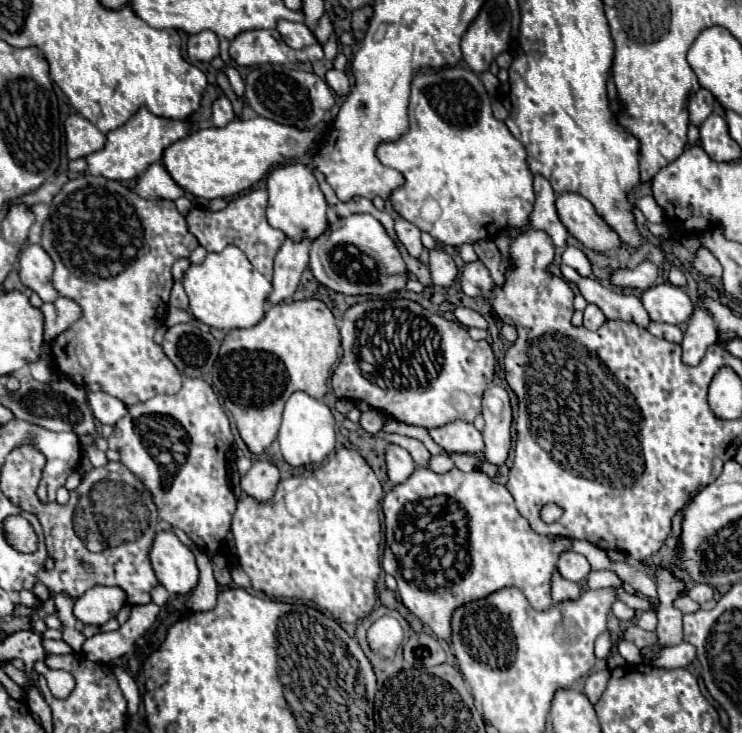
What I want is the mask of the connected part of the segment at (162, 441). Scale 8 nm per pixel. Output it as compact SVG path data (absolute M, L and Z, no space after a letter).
M183 379L183 385L175 395L159 395L129 405L127 415L115 423L115 429L109 437L109 447L117 447L121 463L133 475L137 475L153 495L159 517L171 523L173 527L183 529L193 539L193 543L207 553L219 587L231 585L231 569L225 555L221 553L223 541L229 533L231 519L237 507L237 501L227 479L227 451L231 443L233 435L229 419L221 409L213 389L203 379Z

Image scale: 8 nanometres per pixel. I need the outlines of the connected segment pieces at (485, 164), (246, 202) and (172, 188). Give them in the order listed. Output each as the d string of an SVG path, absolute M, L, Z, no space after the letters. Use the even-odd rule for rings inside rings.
M449 67L415 75L411 87L409 119L411 129L399 141L383 143L377 149L377 159L385 167L397 169L405 177L405 185L391 195L393 209L403 219L415 223L421 231L427 231L435 241L453 247L477 243L481 239L495 239L505 229L525 229L529 225L535 193L525 147L511 135L503 121L493 117L489 95L485 93L477 73L467 67ZM425 201L433 201L439 207L439 215L421 215Z
M253 189L251 193L245 193L231 201L223 211L209 211L209 209L199 209L195 207L187 215L187 225L189 231L197 237L199 245L203 245L207 251L223 251L227 245L237 245L251 265L263 273L267 279L273 275L273 259L287 239L283 231L273 229L267 219L265 219L265 209L267 209L267 191L265 189Z
M161 163L151 165L139 179L135 185L135 193L143 199L151 199L151 201L159 201L159 199L179 199L185 195L185 189L179 187L171 175L167 173L167 169Z

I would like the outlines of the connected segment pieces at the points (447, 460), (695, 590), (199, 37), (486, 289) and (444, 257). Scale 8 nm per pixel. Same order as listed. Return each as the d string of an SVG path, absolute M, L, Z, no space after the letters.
M437 455L437 457L433 457L431 463L429 463L429 469L435 471L435 473L447 473L447 471L451 471L453 467L455 467L455 463L453 463L453 459L451 459L449 455Z
M695 585L695 587L691 587L689 589L689 593L687 593L693 601L697 601L699 605L705 605L707 601L711 601L713 599L713 589L709 587L709 585Z
M211 31L189 35L187 55L193 63L209 63L213 57L219 55L219 39Z
M475 261L475 263L467 263L465 269L461 271L459 275L459 281L461 281L461 287L463 287L463 293L467 297L481 297L481 299L489 299L491 291L493 291L493 281L491 281L491 275L489 275L489 269L481 263L481 261Z
M435 247L429 251L429 269L431 269L433 283L445 289L451 287L459 275L455 261L441 247Z

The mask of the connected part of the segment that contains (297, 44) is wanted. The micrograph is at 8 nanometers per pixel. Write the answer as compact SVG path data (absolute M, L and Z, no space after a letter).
M279 21L277 31L281 33L283 41L293 49L303 49L307 45L317 43L313 31L305 23L293 23L293 21Z

